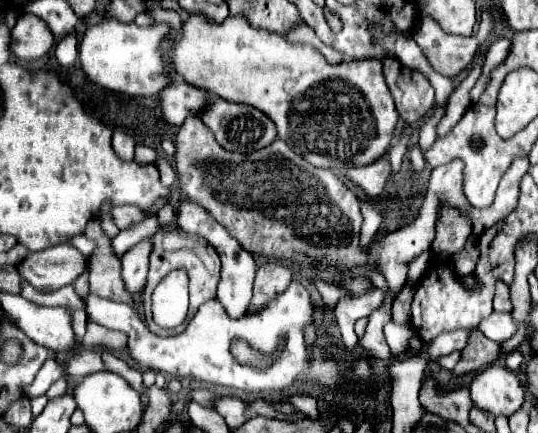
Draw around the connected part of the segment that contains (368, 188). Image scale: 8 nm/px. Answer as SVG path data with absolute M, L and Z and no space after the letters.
M384 155L382 159L378 159L376 163L372 165L366 165L366 167L352 167L348 169L348 177L366 191L368 197L372 199L378 199L386 187L386 181L390 177L392 169L390 169L390 161L388 161L388 155Z

